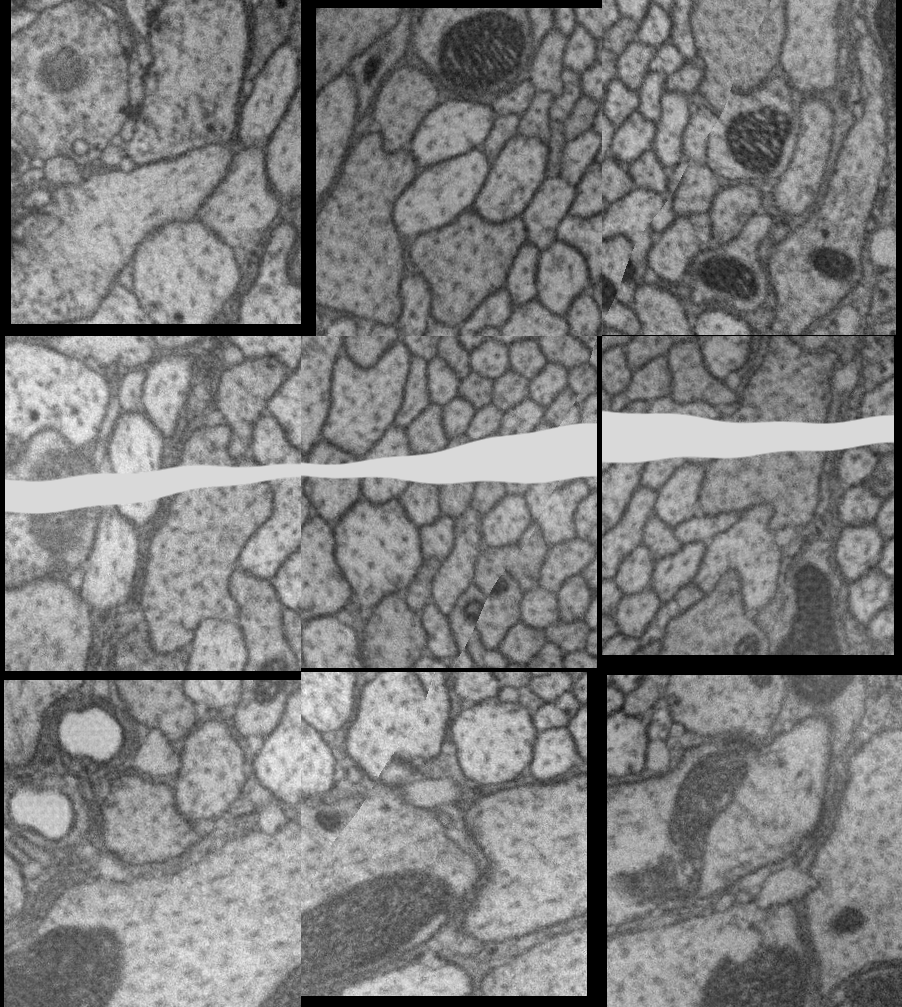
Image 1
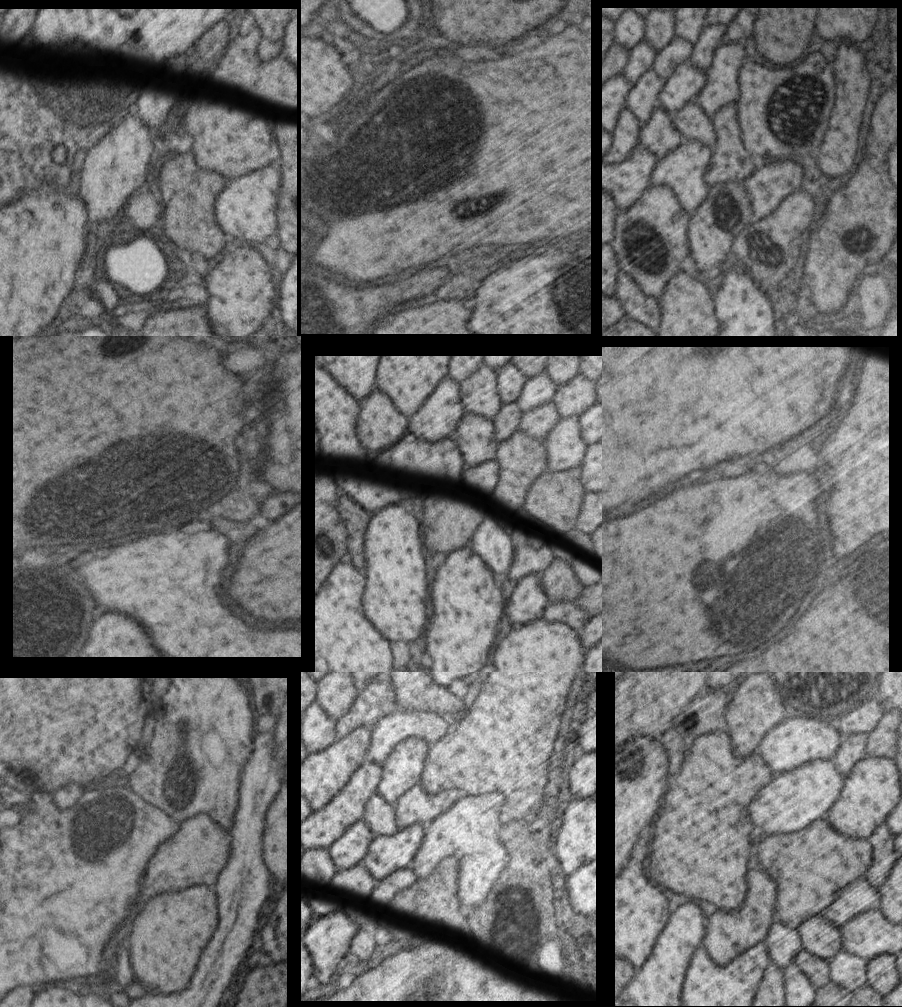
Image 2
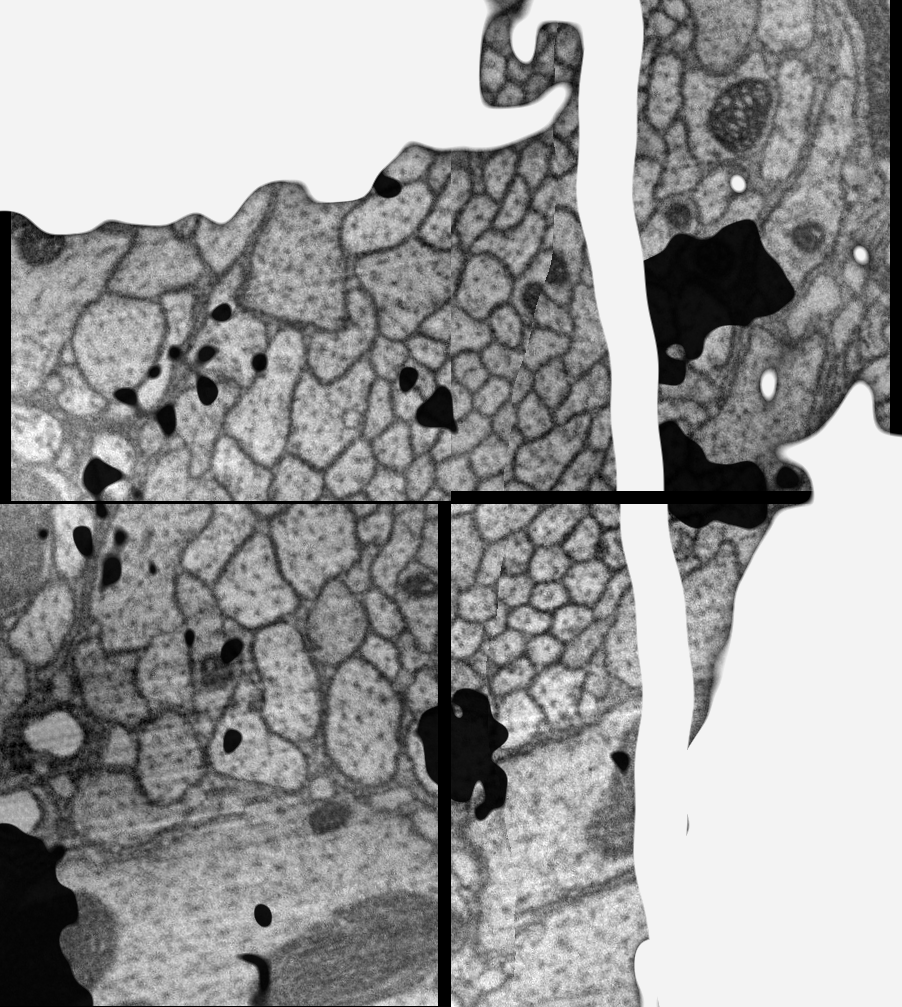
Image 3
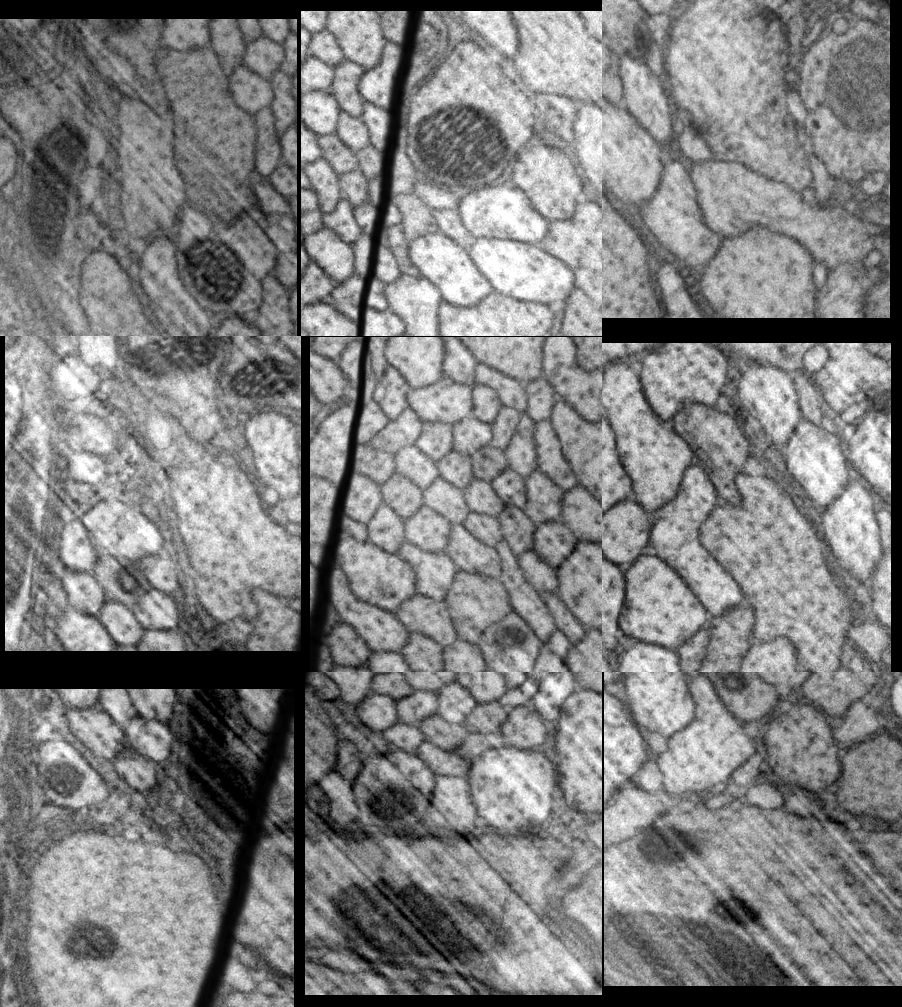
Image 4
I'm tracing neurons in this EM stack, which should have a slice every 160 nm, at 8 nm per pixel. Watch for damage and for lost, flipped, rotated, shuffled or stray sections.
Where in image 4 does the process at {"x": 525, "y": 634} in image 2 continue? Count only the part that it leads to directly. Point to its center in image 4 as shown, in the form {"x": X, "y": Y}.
{"x": 512, "y": 787}

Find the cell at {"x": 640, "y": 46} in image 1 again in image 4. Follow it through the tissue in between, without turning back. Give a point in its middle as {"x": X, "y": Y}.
{"x": 325, "y": 179}

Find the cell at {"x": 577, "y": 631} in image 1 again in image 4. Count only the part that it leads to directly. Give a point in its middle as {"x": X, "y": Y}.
{"x": 428, "y": 677}

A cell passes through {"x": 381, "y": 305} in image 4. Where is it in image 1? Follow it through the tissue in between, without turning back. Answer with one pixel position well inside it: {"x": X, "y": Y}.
{"x": 593, "y": 193}

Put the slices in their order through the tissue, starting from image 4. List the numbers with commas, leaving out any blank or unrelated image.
4, 1, 3, 2

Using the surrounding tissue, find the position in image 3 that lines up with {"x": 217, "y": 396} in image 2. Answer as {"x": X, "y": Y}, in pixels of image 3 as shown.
{"x": 460, "y": 855}

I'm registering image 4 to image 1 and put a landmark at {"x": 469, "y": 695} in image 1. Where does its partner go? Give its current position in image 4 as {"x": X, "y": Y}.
{"x": 515, "y": 735}

